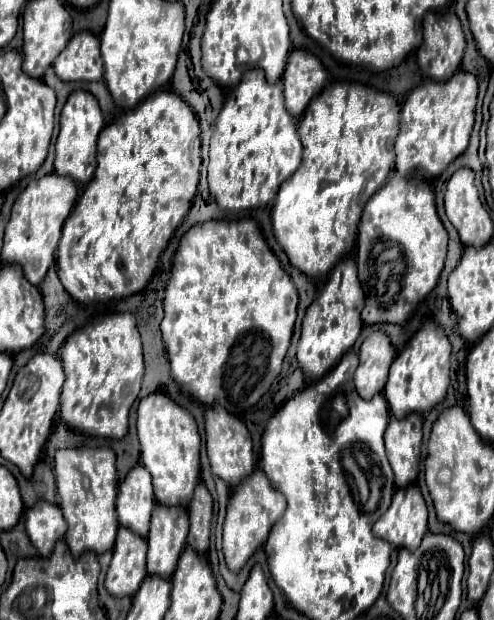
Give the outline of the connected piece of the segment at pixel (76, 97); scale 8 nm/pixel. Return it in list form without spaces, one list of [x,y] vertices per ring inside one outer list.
[[[75,90],[69,94],[69,100],[61,112],[61,130],[55,146],[55,174],[69,176],[75,182],[89,182],[97,168],[97,136],[105,120],[99,108],[97,98],[87,90]]]

